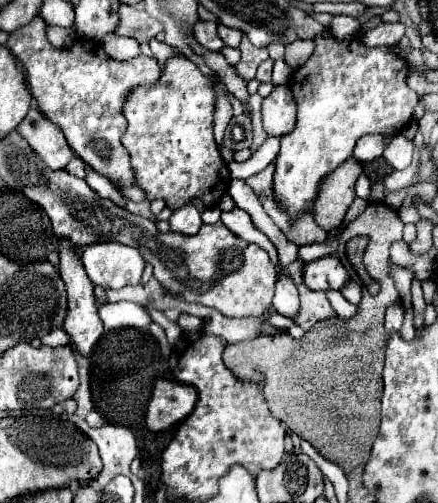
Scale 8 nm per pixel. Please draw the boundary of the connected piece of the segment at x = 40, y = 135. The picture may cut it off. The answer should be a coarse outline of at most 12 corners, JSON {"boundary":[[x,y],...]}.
{"boundary":[[37,107],[17,133],[51,169],[73,155],[65,135]]}

